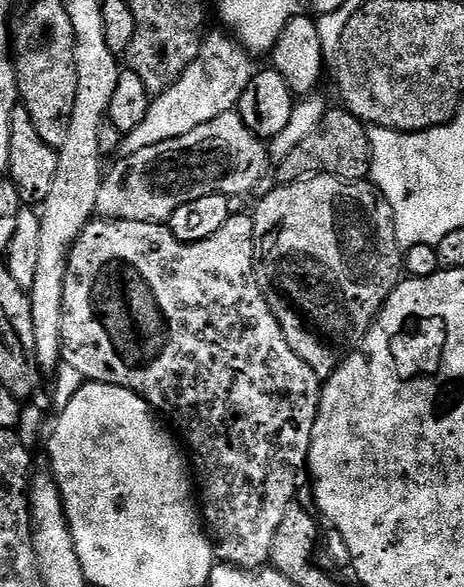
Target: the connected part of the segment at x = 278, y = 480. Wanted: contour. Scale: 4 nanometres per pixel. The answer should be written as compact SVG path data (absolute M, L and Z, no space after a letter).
M248 214L229 215L227 222L222 226L222 230L218 230L218 234L210 234L210 238L199 240L193 244L182 242L175 236L171 227L167 223L151 224L150 222L130 222L129 220L106 220L103 218L93 218L88 221L87 226L80 231L80 237L72 243L72 247L68 249L68 265L66 266L66 274L64 275L64 289L62 290L62 338L60 339L60 358L61 361L77 376L85 381L93 384L113 384L114 386L122 386L126 390L130 390L134 394L138 394L144 399L152 409L157 413L169 416L174 423L180 427L179 435L184 435L183 443L188 443L187 451L190 453L190 464L194 469L194 480L198 485L198 504L202 509L202 519L205 529L208 533L208 541L212 544L213 557L221 564L231 564L233 568L246 568L249 570L259 570L271 561L272 543L274 542L274 534L278 534L278 526L282 526L282 518L286 518L289 508L293 507L296 491L300 488L300 479L305 479L306 469L308 466L308 451L310 450L310 442L314 434L314 422L316 415L320 409L320 394L322 391L321 377L317 376L314 370L310 370L310 366L306 366L306 362L302 362L302 358L298 358L298 354L294 354L294 350L290 350L290 344L286 342L286 334L282 334L282 326L278 322L278 318L274 318L274 314L270 310L270 306L266 302L266 298L262 294L262 290L256 281L256 243L254 242L254 222L252 216Z

